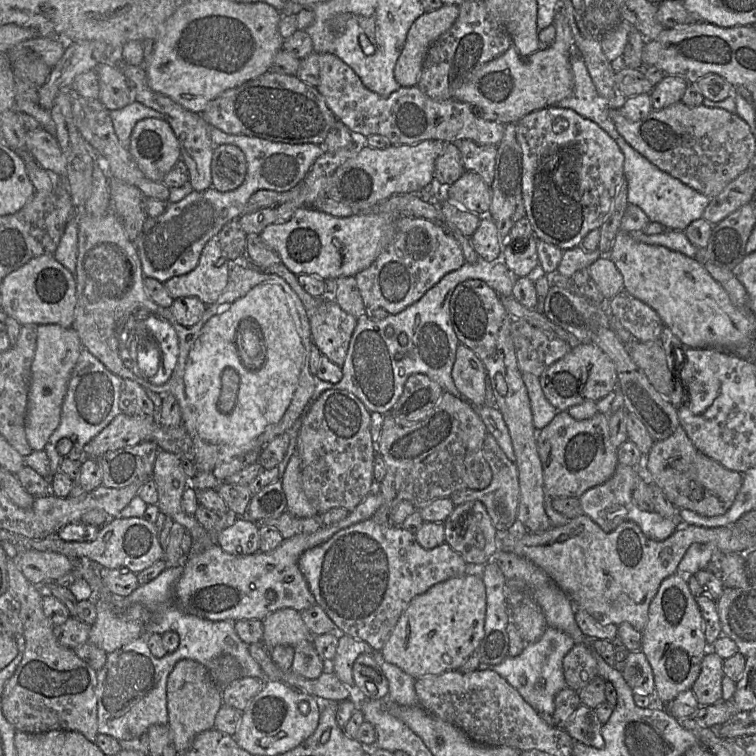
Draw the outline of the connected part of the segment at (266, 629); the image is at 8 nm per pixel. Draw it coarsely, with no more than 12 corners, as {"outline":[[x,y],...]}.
{"outline":[[277,610],[262,622],[262,644],[313,641],[301,612]]}

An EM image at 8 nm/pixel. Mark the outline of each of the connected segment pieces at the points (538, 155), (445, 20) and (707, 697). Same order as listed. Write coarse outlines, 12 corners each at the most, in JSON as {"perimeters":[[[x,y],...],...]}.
{"perimeters":[[[549,106],[516,124],[534,235],[561,250],[600,229],[624,154]],[[443,4],[413,22],[394,67],[401,87],[417,85],[428,49],[454,24]],[[712,649],[691,688],[700,706],[722,700],[723,662]]]}

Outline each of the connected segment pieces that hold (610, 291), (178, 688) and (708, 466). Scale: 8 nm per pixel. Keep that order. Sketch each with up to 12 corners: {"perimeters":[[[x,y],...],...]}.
{"perimeters":[[[608,255],[589,266],[605,301],[624,289],[623,276]],[[175,664],[168,726],[178,755],[214,728],[221,689],[204,665]],[[681,425],[642,472],[678,509],[727,512],[742,473],[700,452]]]}

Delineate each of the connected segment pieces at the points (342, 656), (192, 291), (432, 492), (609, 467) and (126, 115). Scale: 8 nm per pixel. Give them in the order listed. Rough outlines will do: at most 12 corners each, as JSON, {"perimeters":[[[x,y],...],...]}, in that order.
{"perimeters":[[[348,635],[338,638],[328,665],[354,691],[354,662],[372,655],[368,643]],[[217,236],[196,267],[163,283],[168,294],[210,305],[224,291],[231,261]],[[444,392],[414,424],[383,415],[386,475],[372,518],[396,526],[421,510],[483,490],[488,432],[467,400]],[[607,414],[538,432],[549,499],[579,499],[619,464]],[[136,101],[109,113],[119,143],[127,148],[139,120],[163,118]]]}

